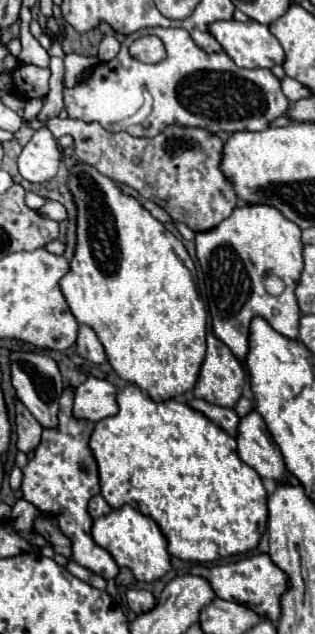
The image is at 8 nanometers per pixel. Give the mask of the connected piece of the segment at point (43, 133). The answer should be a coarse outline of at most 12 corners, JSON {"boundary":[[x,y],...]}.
{"boundary":[[39,127],[19,155],[19,173],[31,183],[55,177],[61,153]]}

